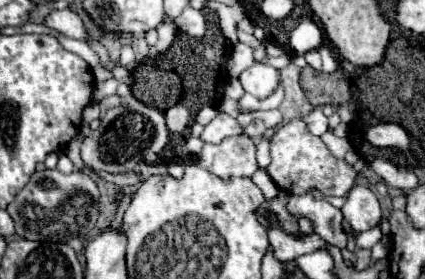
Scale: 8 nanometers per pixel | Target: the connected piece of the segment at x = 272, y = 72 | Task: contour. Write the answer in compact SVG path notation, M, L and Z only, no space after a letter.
M254 64L254 66L250 66L248 70L242 72L240 82L242 82L246 92L264 100L278 86L278 70L270 68L270 66L264 66L264 64Z

